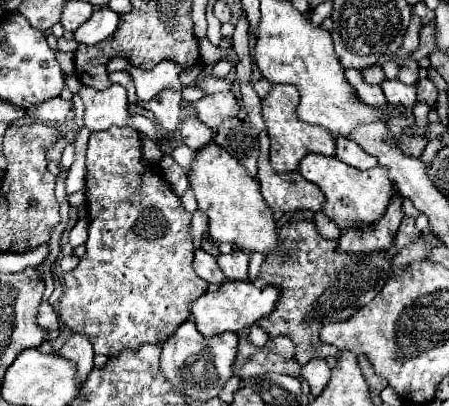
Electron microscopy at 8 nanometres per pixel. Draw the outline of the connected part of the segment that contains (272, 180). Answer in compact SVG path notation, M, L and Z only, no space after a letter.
M261 132L259 136L259 146L261 146L261 154L259 154L259 188L261 194L265 198L265 202L269 204L271 210L281 210L281 212L297 212L297 210L313 210L319 212L325 196L323 192L307 182L297 170L295 172L285 172L285 174L277 174L273 172L271 164L269 164L269 136L267 132Z

